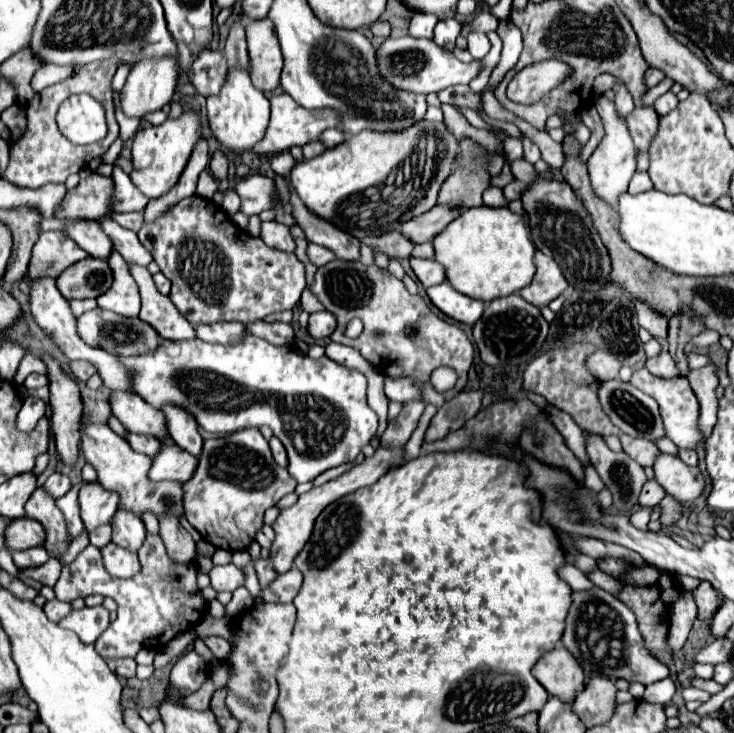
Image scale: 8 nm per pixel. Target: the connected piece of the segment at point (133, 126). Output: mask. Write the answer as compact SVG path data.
M114 92L114 102L116 102L116 120L118 120L118 124L120 124L120 136L122 136L122 140L128 140L130 136L136 134L136 130L138 130L138 126L140 126L140 120L136 120L136 118L126 118L126 116L122 114L118 92Z

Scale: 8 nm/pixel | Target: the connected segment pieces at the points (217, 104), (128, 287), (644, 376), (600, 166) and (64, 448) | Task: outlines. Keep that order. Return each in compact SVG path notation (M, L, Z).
M230 68L226 84L222 86L218 96L208 98L206 110L208 110L208 124L210 124L214 138L222 146L226 146L230 152L236 152L236 154L250 152L254 148L254 144L262 140L262 136L268 128L270 102L264 96L264 92L260 92L258 88L252 86L250 74L242 72L238 68Z
M112 252L108 264L114 272L114 284L108 292L96 298L98 306L128 318L136 318L140 312L140 294L136 280L130 276L130 266L126 264L126 260L122 260L118 252Z
M642 368L642 370L632 374L630 384L634 384L638 390L646 392L648 396L652 396L658 402L660 414L662 414L662 420L664 420L666 436L678 448L692 448L694 450L698 446L698 442L702 442L702 434L698 432L700 404L698 404L698 398L694 396L686 378L682 378L682 376L678 376L678 378L656 378L654 374L648 372L648 368Z
M598 100L596 108L598 108L598 114L602 116L606 136L602 138L600 146L594 150L594 154L588 160L588 176L590 176L590 184L594 188L594 194L600 200L606 200L606 204L610 204L612 208L616 208L618 196L622 196L628 190L628 182L630 182L632 174L636 172L636 156L634 156L636 148L634 148L634 142L628 134L626 122L622 118L618 118L618 114L614 110L614 102L612 100Z
M44 356L50 370L50 406L52 406L52 432L60 458L66 464L74 464L80 444L80 418L82 398L78 384L66 376L58 362Z

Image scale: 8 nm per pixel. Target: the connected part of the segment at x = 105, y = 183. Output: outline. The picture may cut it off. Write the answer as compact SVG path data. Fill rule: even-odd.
M90 174L80 180L76 188L70 188L58 206L58 218L84 218L96 220L100 216L110 214L112 202L112 178Z

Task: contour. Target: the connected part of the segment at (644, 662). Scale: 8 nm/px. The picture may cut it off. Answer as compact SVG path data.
M602 588L572 594L572 606L562 644L586 672L600 672L612 680L624 678L628 682L640 682L646 686L670 674L668 666L646 652L642 634L638 632L636 616L630 612L630 608Z

